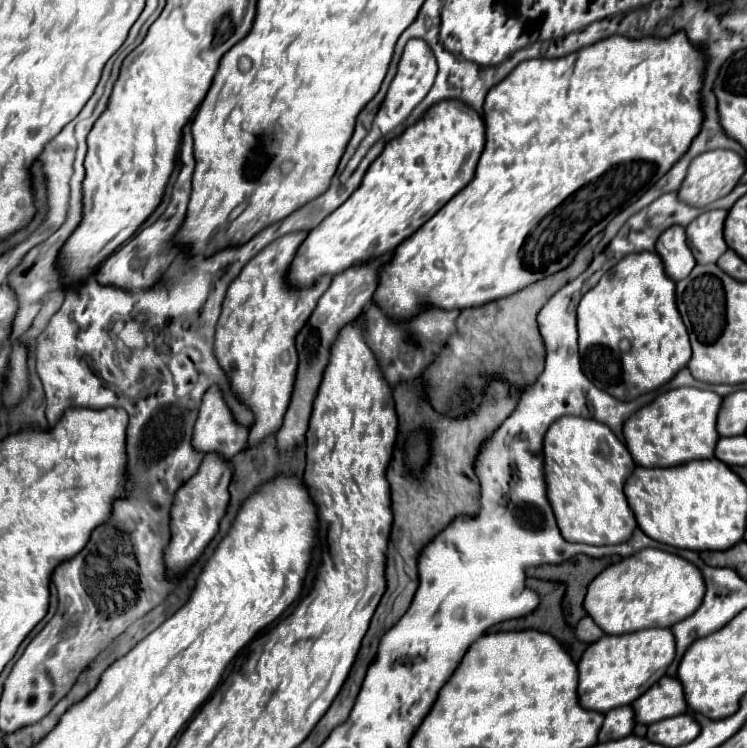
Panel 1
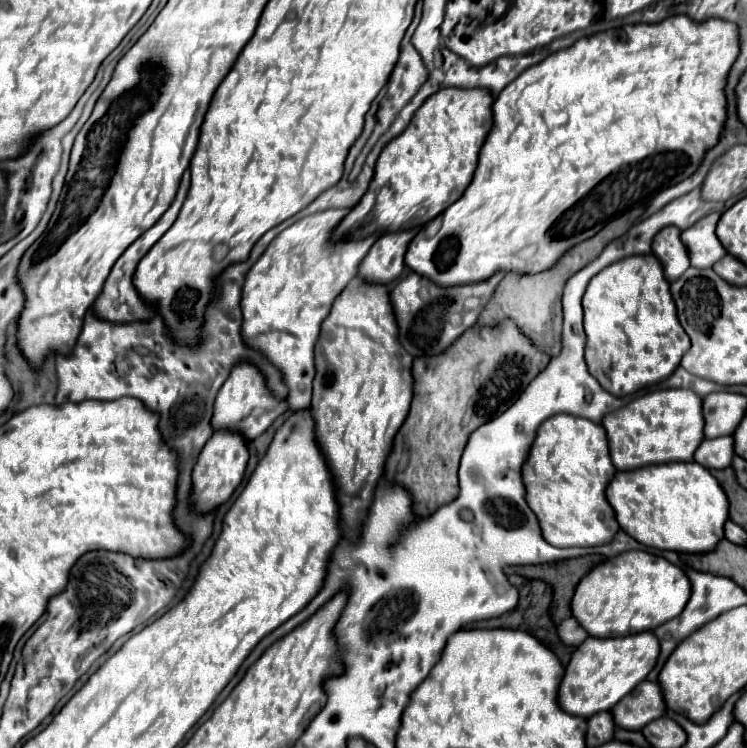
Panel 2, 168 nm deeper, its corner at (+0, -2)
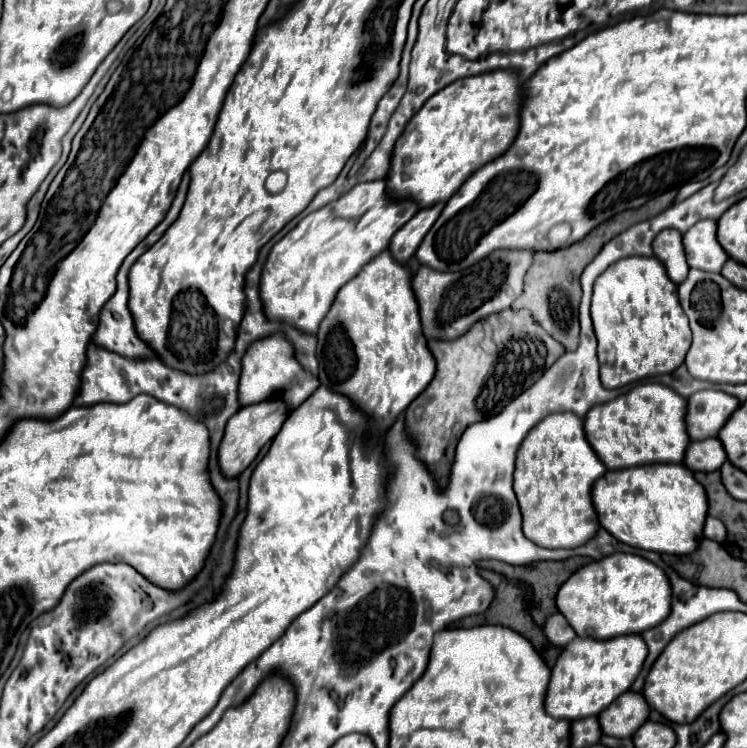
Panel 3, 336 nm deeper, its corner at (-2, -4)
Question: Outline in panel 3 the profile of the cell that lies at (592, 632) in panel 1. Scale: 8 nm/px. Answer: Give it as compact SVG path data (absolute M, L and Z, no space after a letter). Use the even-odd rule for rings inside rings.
M553 614L547 624L545 624L545 634L547 638L555 644L555 646L565 646L569 644L571 638L575 638L577 634L571 630L569 622L561 616L561 614Z

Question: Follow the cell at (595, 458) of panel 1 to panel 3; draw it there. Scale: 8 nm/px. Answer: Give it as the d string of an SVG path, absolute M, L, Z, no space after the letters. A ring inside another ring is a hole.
M555 412L555 414L549 414L545 420L541 420L541 424L537 424L523 440L517 452L517 462L515 462L513 488L521 506L525 536L543 548L577 548L593 540L601 524L591 500L591 488L605 474L607 474L607 468L605 464L601 464L591 444L587 442L583 420L579 416L575 416L573 412Z

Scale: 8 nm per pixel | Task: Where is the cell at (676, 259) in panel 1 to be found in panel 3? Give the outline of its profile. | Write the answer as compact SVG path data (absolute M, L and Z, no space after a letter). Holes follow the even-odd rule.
M677 230L659 232L653 240L653 252L655 252L655 258L659 258L665 264L669 278L675 284L681 284L681 280L685 280L689 272L683 244L681 244L681 232Z

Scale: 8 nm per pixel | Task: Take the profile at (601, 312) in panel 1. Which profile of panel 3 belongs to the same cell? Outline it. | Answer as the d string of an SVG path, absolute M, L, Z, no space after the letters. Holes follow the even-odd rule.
M629 256L611 264L595 282L591 320L599 344L601 384L609 390L671 374L683 364L691 346L691 330L677 298L677 286L655 256Z

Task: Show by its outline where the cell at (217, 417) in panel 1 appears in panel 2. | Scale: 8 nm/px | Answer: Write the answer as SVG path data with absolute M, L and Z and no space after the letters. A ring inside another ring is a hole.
M239 362L227 382L221 386L217 400L215 400L215 414L213 414L213 428L229 428L229 430L239 430L247 440L257 438L261 432L265 432L275 418L279 418L281 414L285 414L289 410L287 400L279 400L277 396L273 396L273 392L267 388L267 380L263 376L263 372L253 366L251 362Z

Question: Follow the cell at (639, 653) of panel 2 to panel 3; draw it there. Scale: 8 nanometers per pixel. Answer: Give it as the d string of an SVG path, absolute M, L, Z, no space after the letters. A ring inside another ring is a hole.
M639 634L615 636L609 640L575 638L557 658L547 688L545 708L553 718L579 720L599 716L617 696L627 692L639 676L649 650Z

